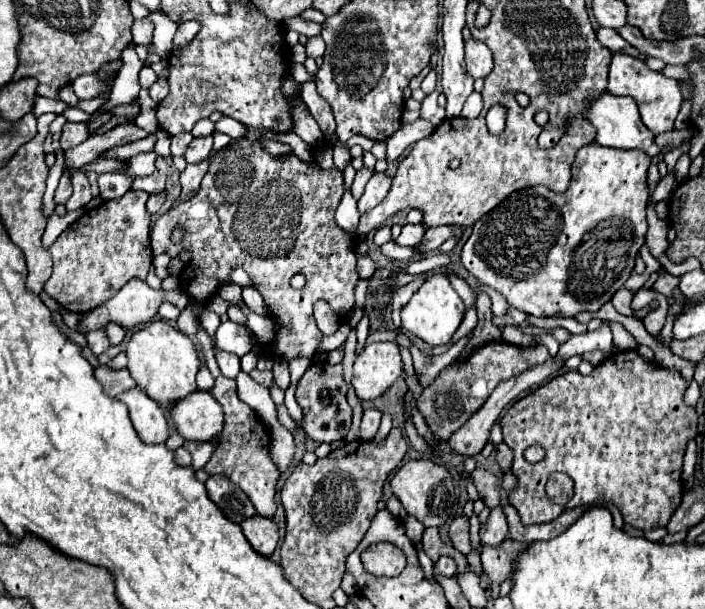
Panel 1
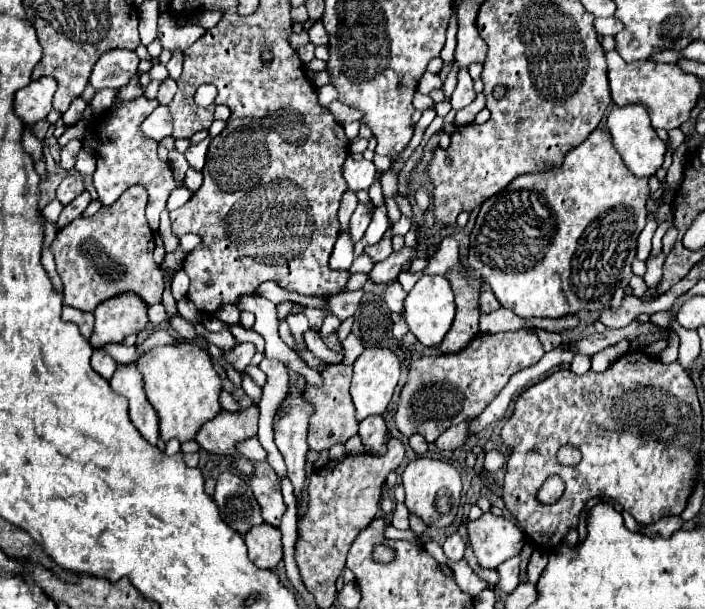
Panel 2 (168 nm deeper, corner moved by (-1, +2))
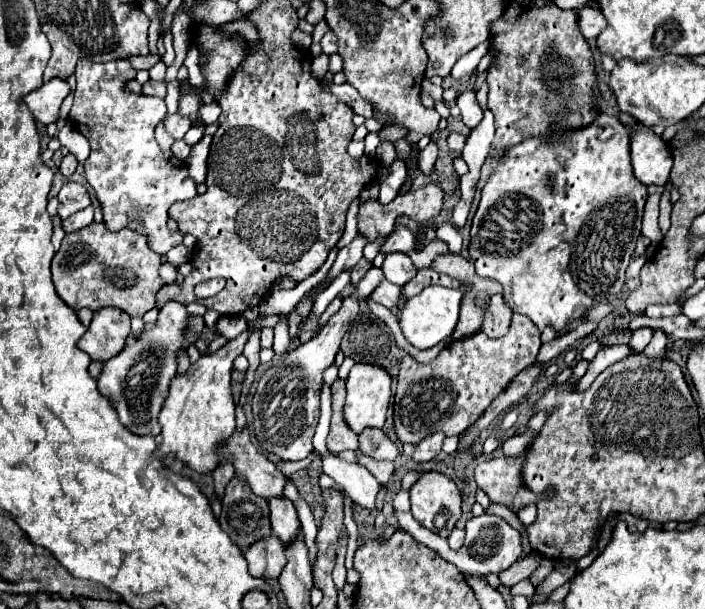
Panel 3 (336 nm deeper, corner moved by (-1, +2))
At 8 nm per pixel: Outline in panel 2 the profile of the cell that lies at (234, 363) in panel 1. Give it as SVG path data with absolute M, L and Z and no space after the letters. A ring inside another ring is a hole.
M238 343L234 349L222 349L222 359L236 371L244 371L252 359L252 343Z

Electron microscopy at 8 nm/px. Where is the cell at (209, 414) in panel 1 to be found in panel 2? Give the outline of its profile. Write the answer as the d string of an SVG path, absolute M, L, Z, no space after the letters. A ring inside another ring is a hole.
M250 405L242 413L232 413L226 409L220 409L216 417L206 421L198 433L196 441L202 449L214 453L214 455L228 455L232 457L234 465L238 467L242 477L250 477L252 473L252 461L240 457L234 449L234 443L248 439L256 435L258 431L258 417L260 409L258 405Z

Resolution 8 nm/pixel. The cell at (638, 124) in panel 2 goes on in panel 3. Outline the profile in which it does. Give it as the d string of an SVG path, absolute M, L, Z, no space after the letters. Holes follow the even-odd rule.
M638 123L632 133L630 151L636 179L644 185L666 185L672 169L672 153L668 145L646 125Z

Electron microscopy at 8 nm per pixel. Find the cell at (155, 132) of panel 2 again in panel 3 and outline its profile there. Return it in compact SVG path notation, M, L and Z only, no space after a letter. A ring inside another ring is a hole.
M168 115L164 119L164 125L166 125L166 131L174 137L174 139L182 139L184 133L192 127L192 121L188 117L182 117L182 115Z

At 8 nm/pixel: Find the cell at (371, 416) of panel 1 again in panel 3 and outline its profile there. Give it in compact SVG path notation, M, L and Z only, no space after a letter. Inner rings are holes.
M366 429L360 435L360 451L376 461L394 461L399 454L396 445L380 429Z

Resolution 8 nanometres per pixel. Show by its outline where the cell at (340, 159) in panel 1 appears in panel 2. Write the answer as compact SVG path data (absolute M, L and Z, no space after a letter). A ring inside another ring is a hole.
M348 155L344 161L344 177L352 191L368 189L372 185L374 173L376 173L376 167L372 161L366 161L366 159L354 161L352 155Z

